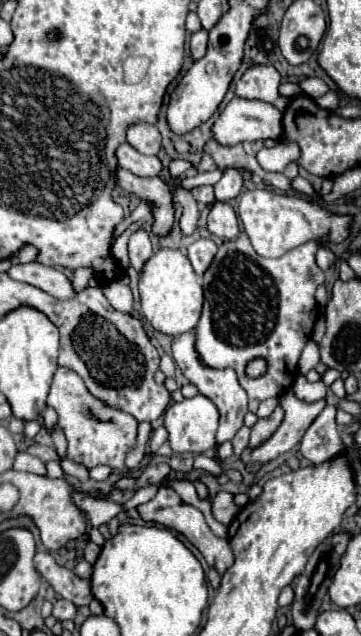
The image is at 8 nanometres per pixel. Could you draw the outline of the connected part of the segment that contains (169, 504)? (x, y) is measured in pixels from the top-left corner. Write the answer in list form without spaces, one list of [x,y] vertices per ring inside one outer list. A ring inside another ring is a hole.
[[[161,485],[159,491],[157,491],[157,495],[155,495],[149,503],[145,503],[145,505],[139,507],[139,513],[141,513],[141,517],[143,517],[145,521],[159,521],[159,523],[163,523],[167,529],[185,535],[185,537],[201,551],[201,555],[205,557],[207,565],[213,565],[219,575],[223,575],[223,573],[233,565],[233,551],[231,551],[229,541],[215,537],[215,535],[211,533],[211,529],[207,527],[203,513],[201,513],[199,509],[195,509],[193,505],[183,505],[183,503],[181,503],[181,497],[177,495],[177,491],[175,491],[173,487]]]

